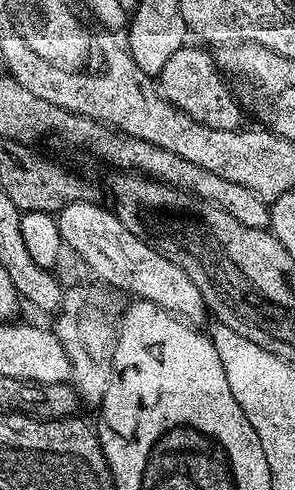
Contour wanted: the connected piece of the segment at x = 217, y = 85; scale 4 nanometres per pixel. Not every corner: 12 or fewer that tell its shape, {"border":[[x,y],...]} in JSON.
{"border":[[215,56],[167,58],[160,95],[215,130],[242,127],[241,104]]}

